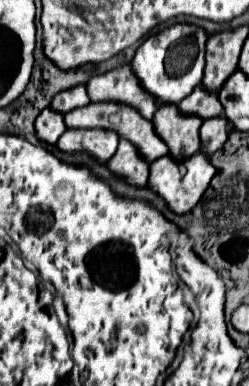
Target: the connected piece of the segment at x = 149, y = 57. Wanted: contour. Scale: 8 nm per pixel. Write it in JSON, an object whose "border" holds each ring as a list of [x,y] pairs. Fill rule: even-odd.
{"border":[[[172,24],[164,28],[162,32],[148,36],[140,48],[136,50],[136,56],[132,60],[132,68],[136,76],[140,78],[142,86],[156,96],[158,104],[178,104],[182,98],[186,98],[194,86],[202,82],[204,72],[204,44],[208,40],[208,34],[198,24]]]}

